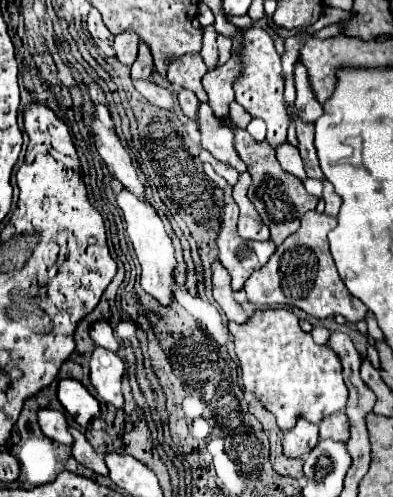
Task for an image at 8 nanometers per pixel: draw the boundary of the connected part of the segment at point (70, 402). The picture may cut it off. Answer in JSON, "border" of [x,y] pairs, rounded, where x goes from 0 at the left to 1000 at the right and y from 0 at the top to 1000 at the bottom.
{"border":[[[183,761],[153,765],[148,805],[204,857],[229,857],[234,845],[249,841],[254,833],[249,805],[198,765],[183,765]]]}

